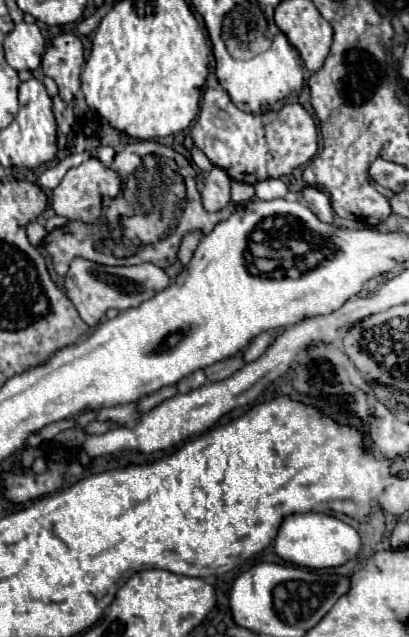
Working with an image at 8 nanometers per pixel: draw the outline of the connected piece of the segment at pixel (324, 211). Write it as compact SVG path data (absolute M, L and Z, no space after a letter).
M306 186L306 188L304 188L304 200L306 200L308 208L310 208L322 222L334 224L334 210L332 210L332 206L330 206L328 196L326 196L322 190L318 190L318 188L314 188L314 186Z

